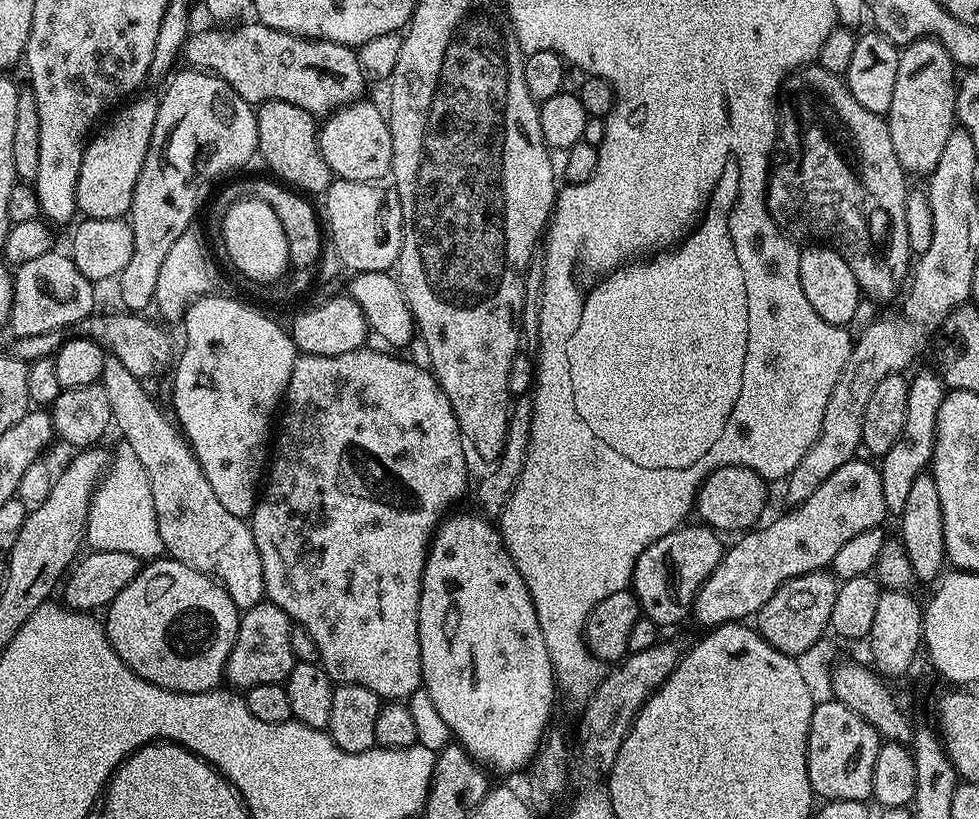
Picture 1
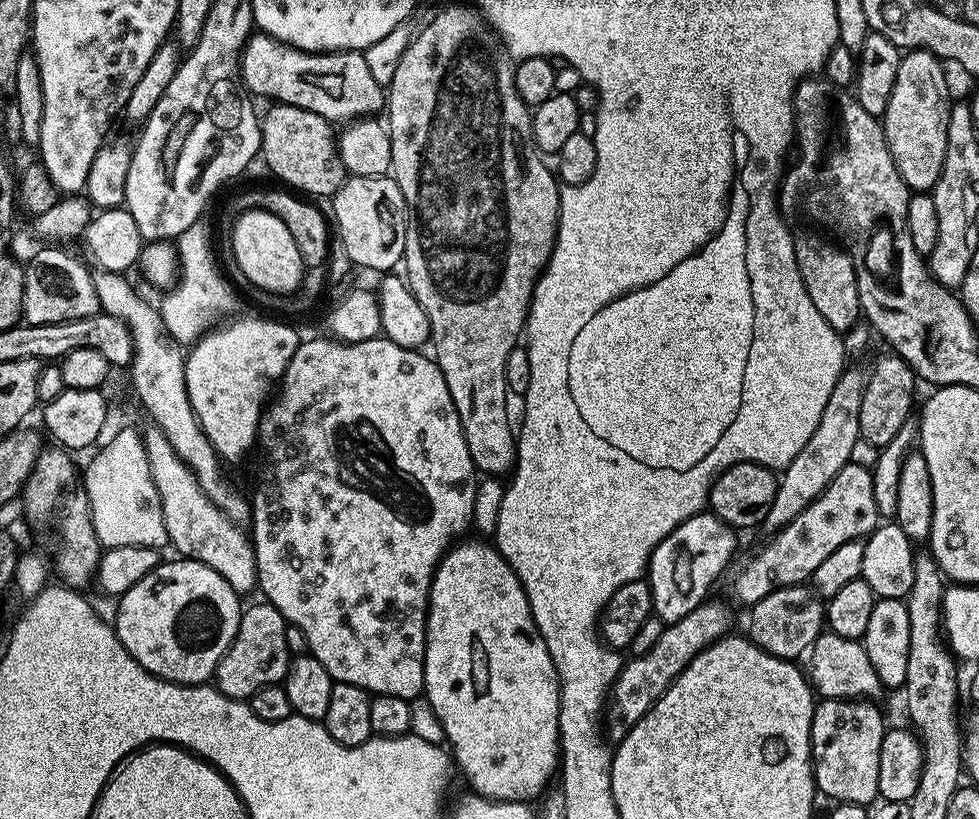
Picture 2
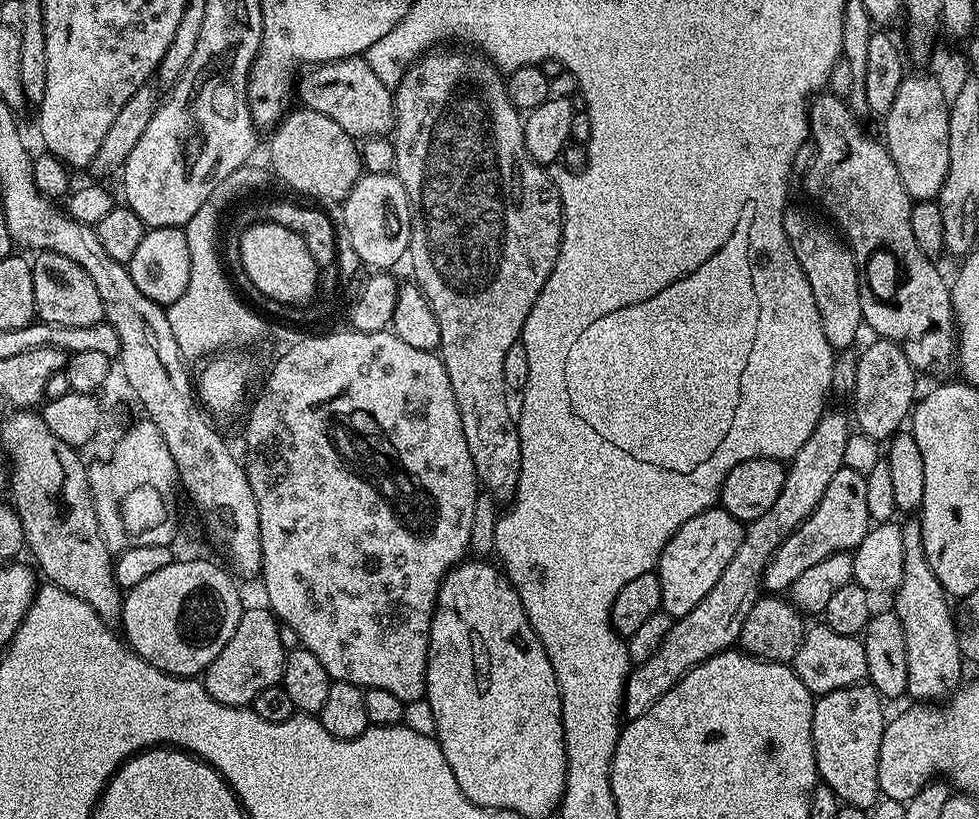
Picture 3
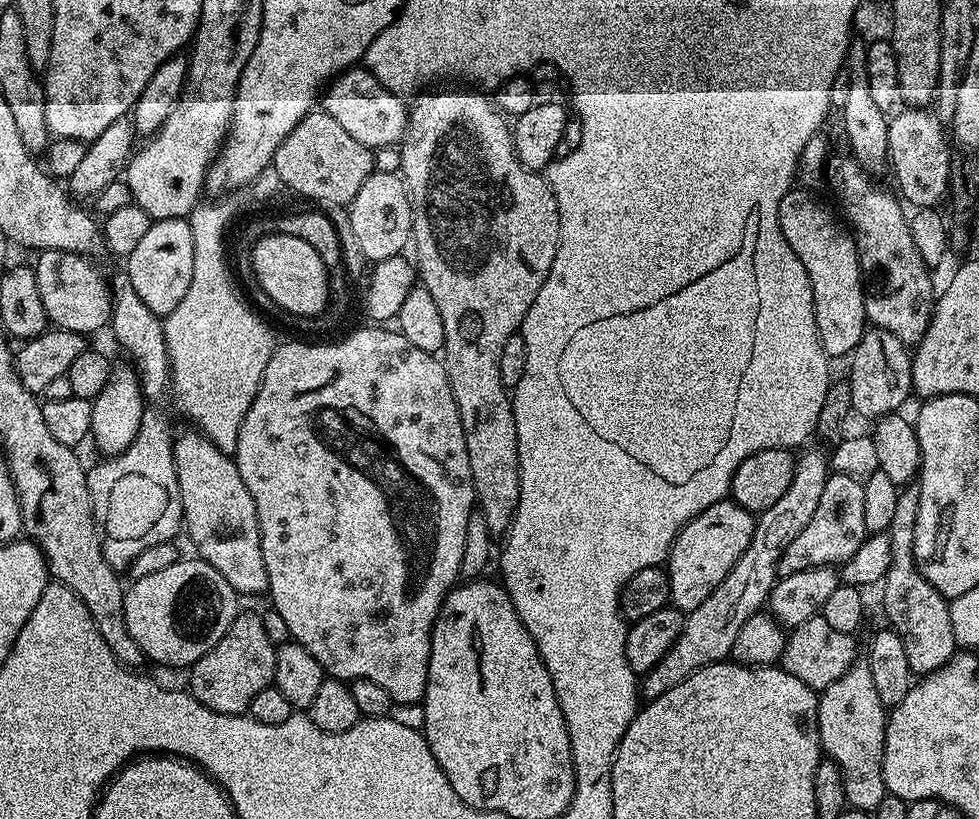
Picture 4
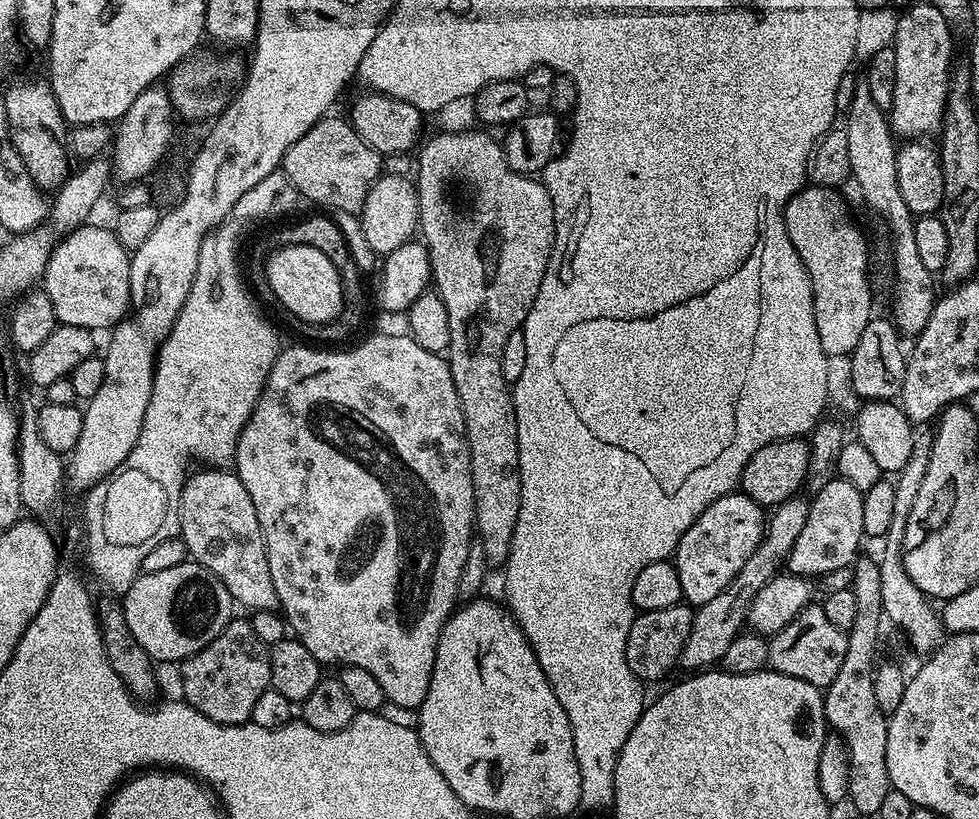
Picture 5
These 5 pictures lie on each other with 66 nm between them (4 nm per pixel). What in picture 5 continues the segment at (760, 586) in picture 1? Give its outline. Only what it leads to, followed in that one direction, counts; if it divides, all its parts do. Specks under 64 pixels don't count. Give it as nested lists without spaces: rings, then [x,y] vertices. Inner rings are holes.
[[[841,478],[828,481],[826,486],[814,493],[808,506],[806,526],[802,526],[798,545],[799,575],[823,578],[831,571],[852,567],[856,563],[857,556],[862,552],[860,543],[865,543],[866,540],[862,526],[863,501],[863,491]]]

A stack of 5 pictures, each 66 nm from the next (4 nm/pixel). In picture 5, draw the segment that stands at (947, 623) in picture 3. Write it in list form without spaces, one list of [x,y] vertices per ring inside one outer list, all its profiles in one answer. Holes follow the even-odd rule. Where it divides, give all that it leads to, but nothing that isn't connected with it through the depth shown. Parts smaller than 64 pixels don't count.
[[[920,430],[912,437],[912,449],[906,466],[895,477],[894,483],[894,515],[890,522],[890,530],[882,537],[884,557],[879,557],[880,581],[882,582],[882,606],[887,623],[897,624],[904,631],[908,644],[916,652],[931,654],[944,643],[946,633],[944,623],[940,621],[940,612],[937,605],[914,582],[910,582],[910,574],[906,574],[902,545],[906,534],[906,518],[910,518],[910,510],[914,506],[914,498],[918,498],[918,490],[922,487],[922,478],[926,478],[926,466],[930,466],[932,453],[931,431]],[[933,604],[933,605],[932,605]],[[936,606],[936,608],[935,608]]]

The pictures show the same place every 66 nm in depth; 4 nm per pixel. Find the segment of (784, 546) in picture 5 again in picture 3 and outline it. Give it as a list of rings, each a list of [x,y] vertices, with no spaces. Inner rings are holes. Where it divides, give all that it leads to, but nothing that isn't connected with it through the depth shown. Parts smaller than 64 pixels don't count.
[[[825,411],[818,426],[814,426],[814,434],[810,434],[810,438],[802,442],[802,450],[790,458],[782,494],[778,494],[774,506],[770,506],[762,518],[747,525],[738,554],[730,558],[730,566],[722,570],[722,578],[714,582],[714,590],[710,590],[710,594],[706,594],[706,598],[702,598],[690,614],[679,617],[673,623],[666,638],[662,638],[662,646],[658,646],[653,656],[629,671],[622,705],[623,715],[628,720],[646,714],[646,710],[650,710],[650,706],[671,690],[690,669],[697,668],[719,652],[729,651],[739,641],[742,622],[746,622],[746,614],[750,614],[754,602],[762,595],[764,568],[770,558],[778,546],[782,546],[782,542],[786,542],[786,538],[790,538],[802,522],[806,522],[818,502],[822,502],[822,494],[826,494],[826,486],[830,486],[834,474],[844,467],[843,454],[850,435],[850,416],[845,412]]]

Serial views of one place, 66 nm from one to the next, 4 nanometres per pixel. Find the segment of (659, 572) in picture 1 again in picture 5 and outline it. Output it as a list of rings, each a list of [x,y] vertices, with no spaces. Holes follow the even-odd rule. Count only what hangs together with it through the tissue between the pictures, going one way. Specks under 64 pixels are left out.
[[[728,492],[718,502],[706,506],[704,513],[682,534],[674,553],[678,582],[682,584],[684,600],[699,606],[710,602],[730,586],[730,582],[746,566],[746,558],[754,554],[764,536],[765,509],[745,492]]]

